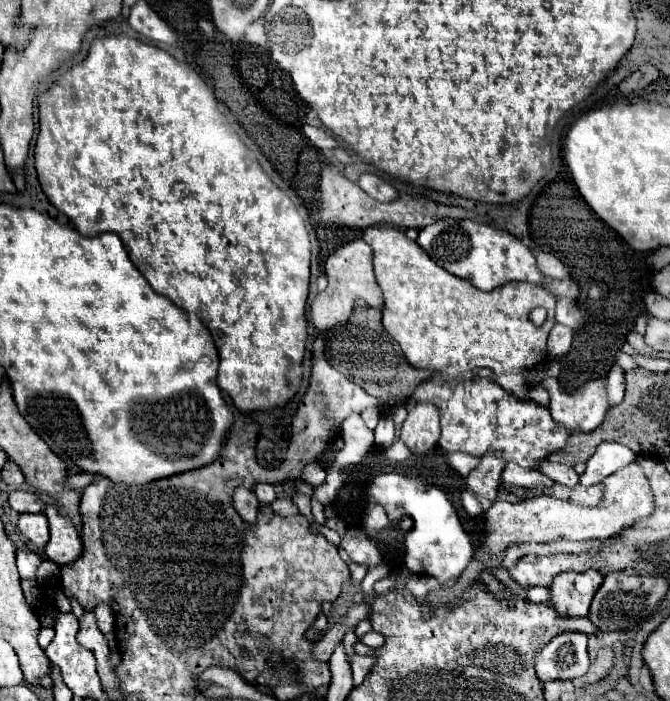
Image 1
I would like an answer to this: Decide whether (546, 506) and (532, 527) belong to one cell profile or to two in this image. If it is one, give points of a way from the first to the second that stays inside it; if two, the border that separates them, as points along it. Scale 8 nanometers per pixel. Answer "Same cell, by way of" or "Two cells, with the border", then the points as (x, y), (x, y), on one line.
Same cell, by way of (528, 512)

